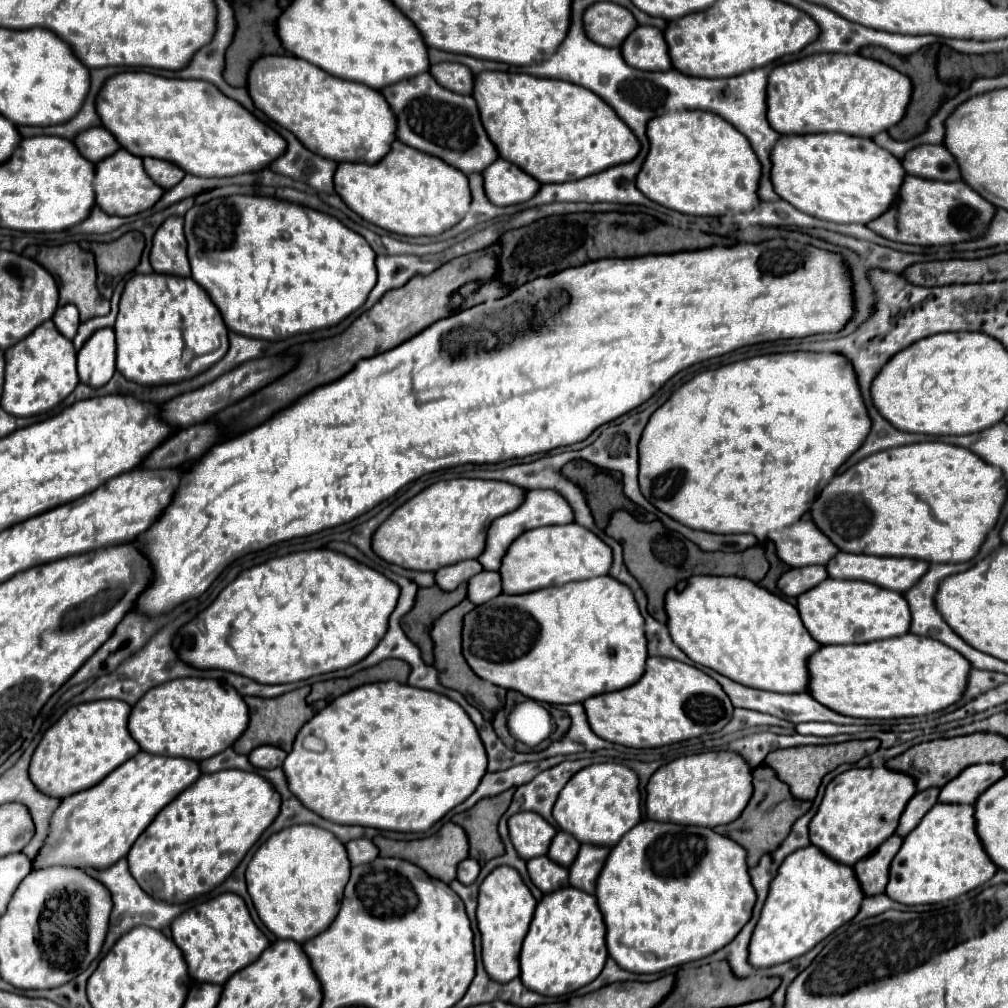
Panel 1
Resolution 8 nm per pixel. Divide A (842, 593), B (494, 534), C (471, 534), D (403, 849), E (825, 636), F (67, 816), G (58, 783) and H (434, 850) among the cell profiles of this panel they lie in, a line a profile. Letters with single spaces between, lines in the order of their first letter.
A E
B
C
D H
F
G

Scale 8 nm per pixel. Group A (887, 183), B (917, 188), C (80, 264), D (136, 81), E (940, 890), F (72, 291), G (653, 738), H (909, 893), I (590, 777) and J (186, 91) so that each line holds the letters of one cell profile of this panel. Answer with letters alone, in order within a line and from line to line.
A
B
C F
D J
E H
G
I

